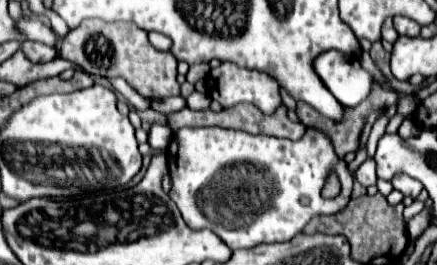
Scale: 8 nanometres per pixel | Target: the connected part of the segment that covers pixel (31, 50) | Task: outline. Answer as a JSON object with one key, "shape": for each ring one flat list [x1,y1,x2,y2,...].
{"shape":[[24,42,22,50,24,50,26,58,36,64,44,64,44,62,50,62,56,58,56,50,42,42]]}

